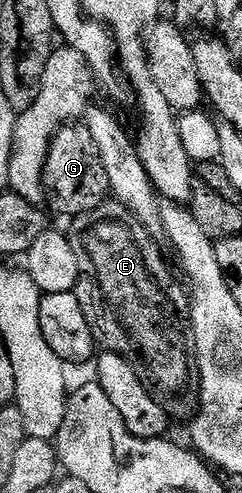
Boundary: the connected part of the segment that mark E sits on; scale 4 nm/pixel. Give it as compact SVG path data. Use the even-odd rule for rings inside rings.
M112 198L87 214L72 217L70 224L73 225L67 228L67 235L71 250L75 250L81 275L75 291L79 306L83 306L83 314L87 314L91 334L104 351L119 354L131 362L135 374L139 374L139 382L147 386L151 398L163 406L168 416L174 421L188 421L198 411L201 402L201 375L197 369L189 318L191 300L182 281L173 277L160 246L153 241L154 233L141 224L127 206Z

